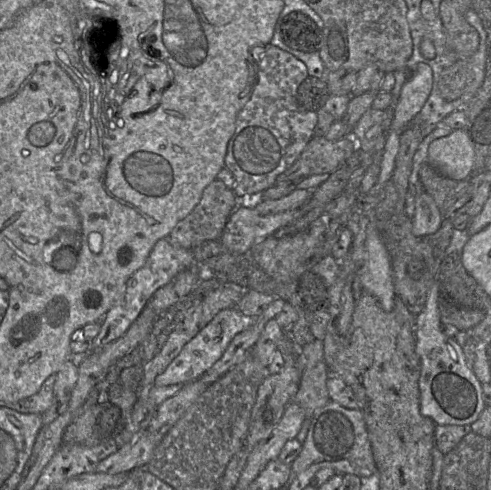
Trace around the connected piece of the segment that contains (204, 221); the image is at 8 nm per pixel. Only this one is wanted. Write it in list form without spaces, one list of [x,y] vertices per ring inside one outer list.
[[[215,179],[206,186],[195,208],[176,224],[167,238],[173,245],[186,249],[206,240],[217,240],[238,204],[235,193]]]

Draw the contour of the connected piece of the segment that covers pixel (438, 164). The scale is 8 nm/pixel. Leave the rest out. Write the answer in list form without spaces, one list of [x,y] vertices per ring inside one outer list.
[[[464,129],[453,131],[430,144],[428,163],[450,179],[469,179],[474,161],[475,151]]]

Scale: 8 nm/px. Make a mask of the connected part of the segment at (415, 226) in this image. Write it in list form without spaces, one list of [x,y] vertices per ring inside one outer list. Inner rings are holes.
[[[423,191],[415,200],[415,213],[412,217],[412,232],[415,236],[434,234],[441,226],[443,213],[434,199]]]

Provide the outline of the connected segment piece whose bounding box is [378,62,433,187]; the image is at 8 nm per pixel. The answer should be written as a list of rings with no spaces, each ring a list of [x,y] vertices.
[[[418,63],[416,69],[410,71],[398,101],[392,105],[392,123],[386,134],[378,178],[378,184],[381,187],[384,187],[386,182],[392,178],[401,134],[423,108],[431,93],[432,84],[432,68],[426,63]]]

